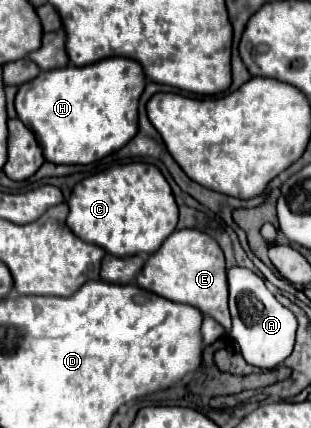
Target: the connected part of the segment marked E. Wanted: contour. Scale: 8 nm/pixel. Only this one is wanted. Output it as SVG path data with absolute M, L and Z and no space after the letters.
M176 230L166 238L158 252L150 254L142 272L138 274L136 282L160 294L172 302L184 302L196 306L206 316L212 316L220 322L226 332L230 332L230 312L228 312L228 280L226 280L226 266L224 254L216 240L200 230Z

